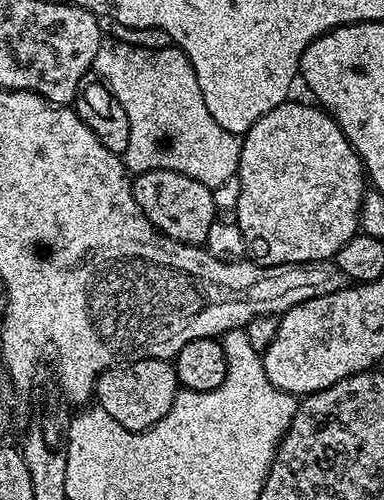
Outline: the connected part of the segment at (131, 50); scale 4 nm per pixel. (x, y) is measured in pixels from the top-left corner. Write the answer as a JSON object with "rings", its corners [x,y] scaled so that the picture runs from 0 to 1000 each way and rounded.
{"rings":[[[313,76],[273,78],[255,92],[240,136],[247,150],[292,182],[297,196],[307,196],[318,220],[328,220],[328,236],[339,236],[339,284],[318,308],[336,346],[453,340],[555,380],[570,378],[570,368],[589,366],[602,352],[607,358],[622,346],[628,274],[607,258],[581,256],[568,252],[568,244],[557,244],[557,228],[536,220],[536,196],[526,196],[505,132],[474,98],[456,92],[362,96],[346,88],[326,88]]]}

